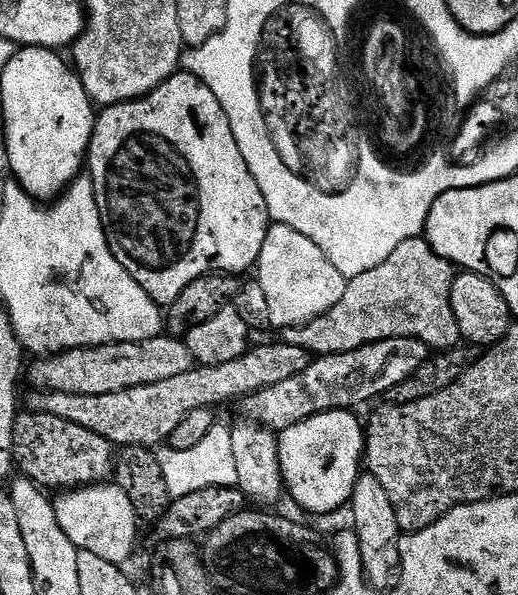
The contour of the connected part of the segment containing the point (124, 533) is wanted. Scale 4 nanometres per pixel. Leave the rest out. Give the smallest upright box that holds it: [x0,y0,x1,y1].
[53,483,140,566]

